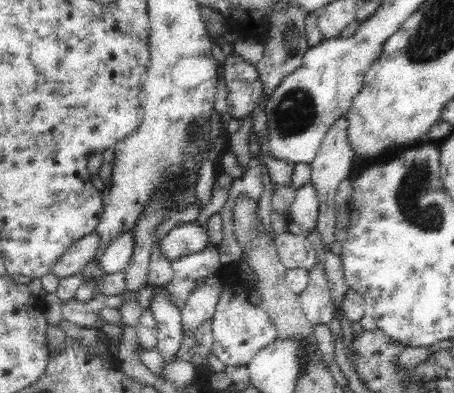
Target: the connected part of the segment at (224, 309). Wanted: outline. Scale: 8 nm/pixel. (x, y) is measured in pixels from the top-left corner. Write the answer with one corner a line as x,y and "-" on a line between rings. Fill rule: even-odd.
243,283
226,284
217,300
212,318
214,334
212,353
226,366
247,365
248,361
262,348
272,344
277,332
262,305
254,305
248,299
250,288

